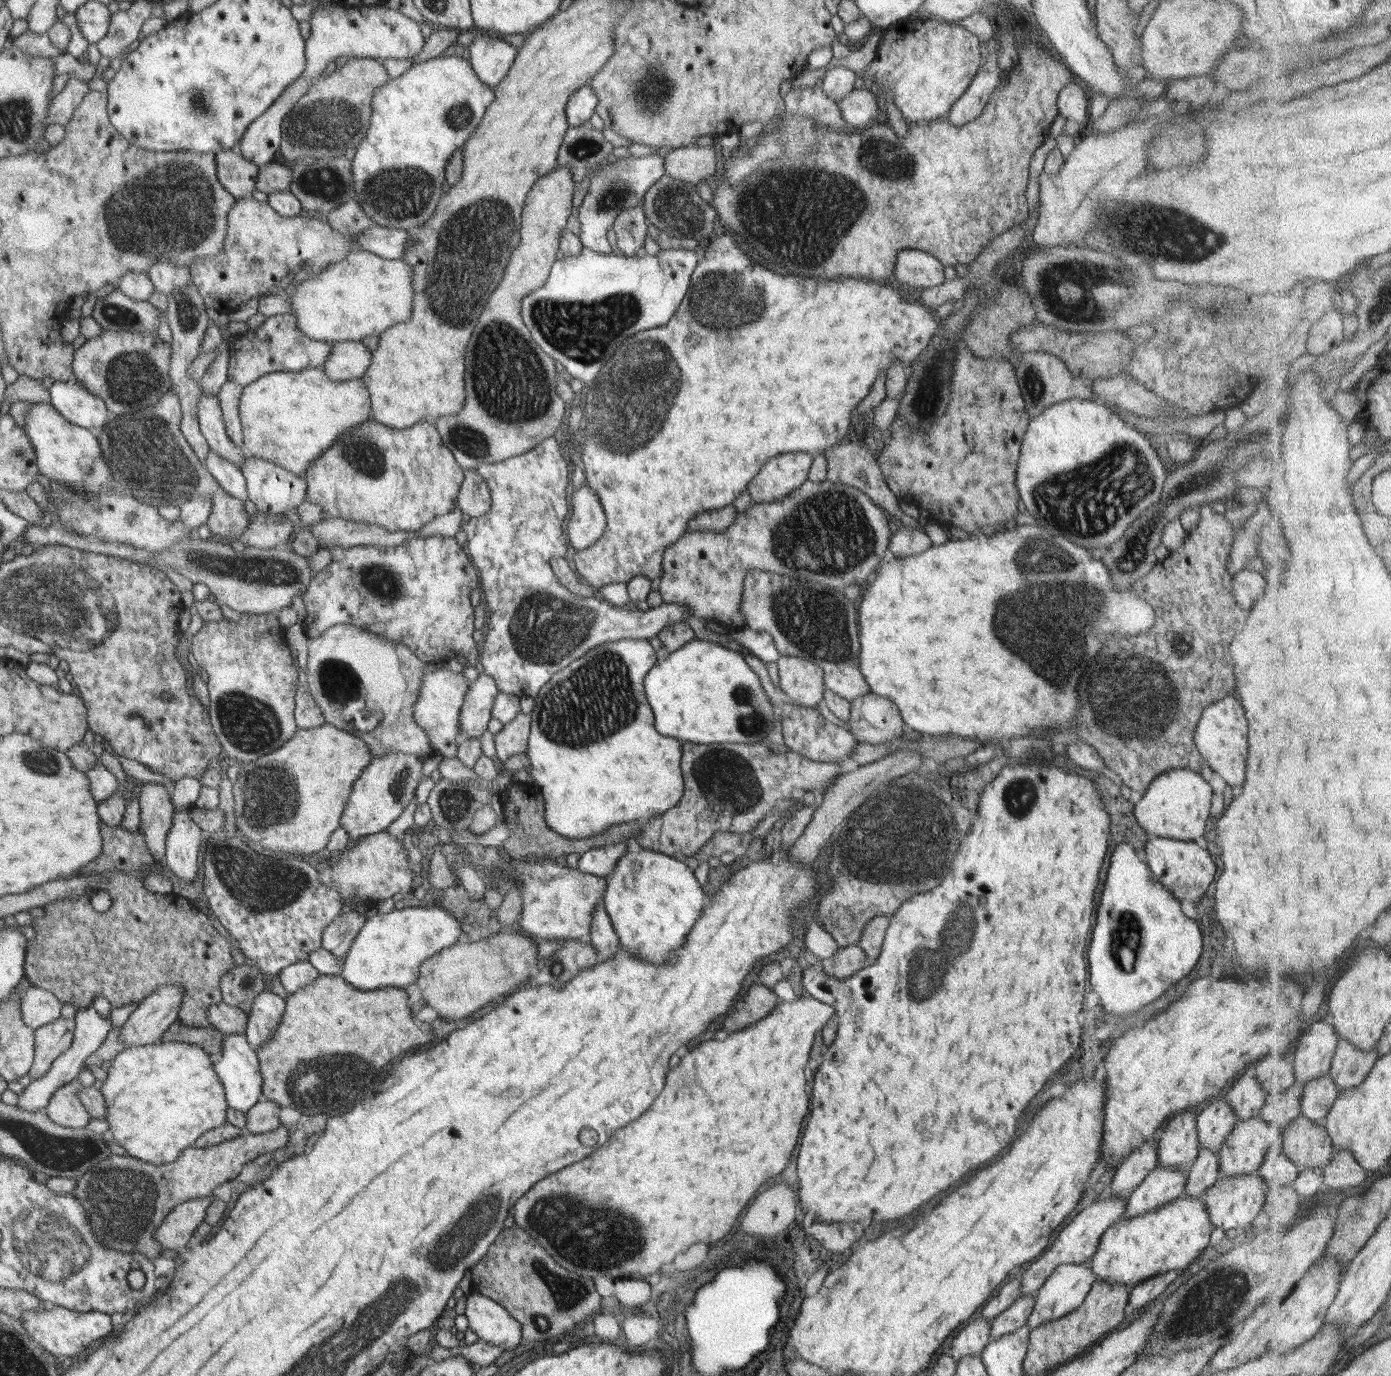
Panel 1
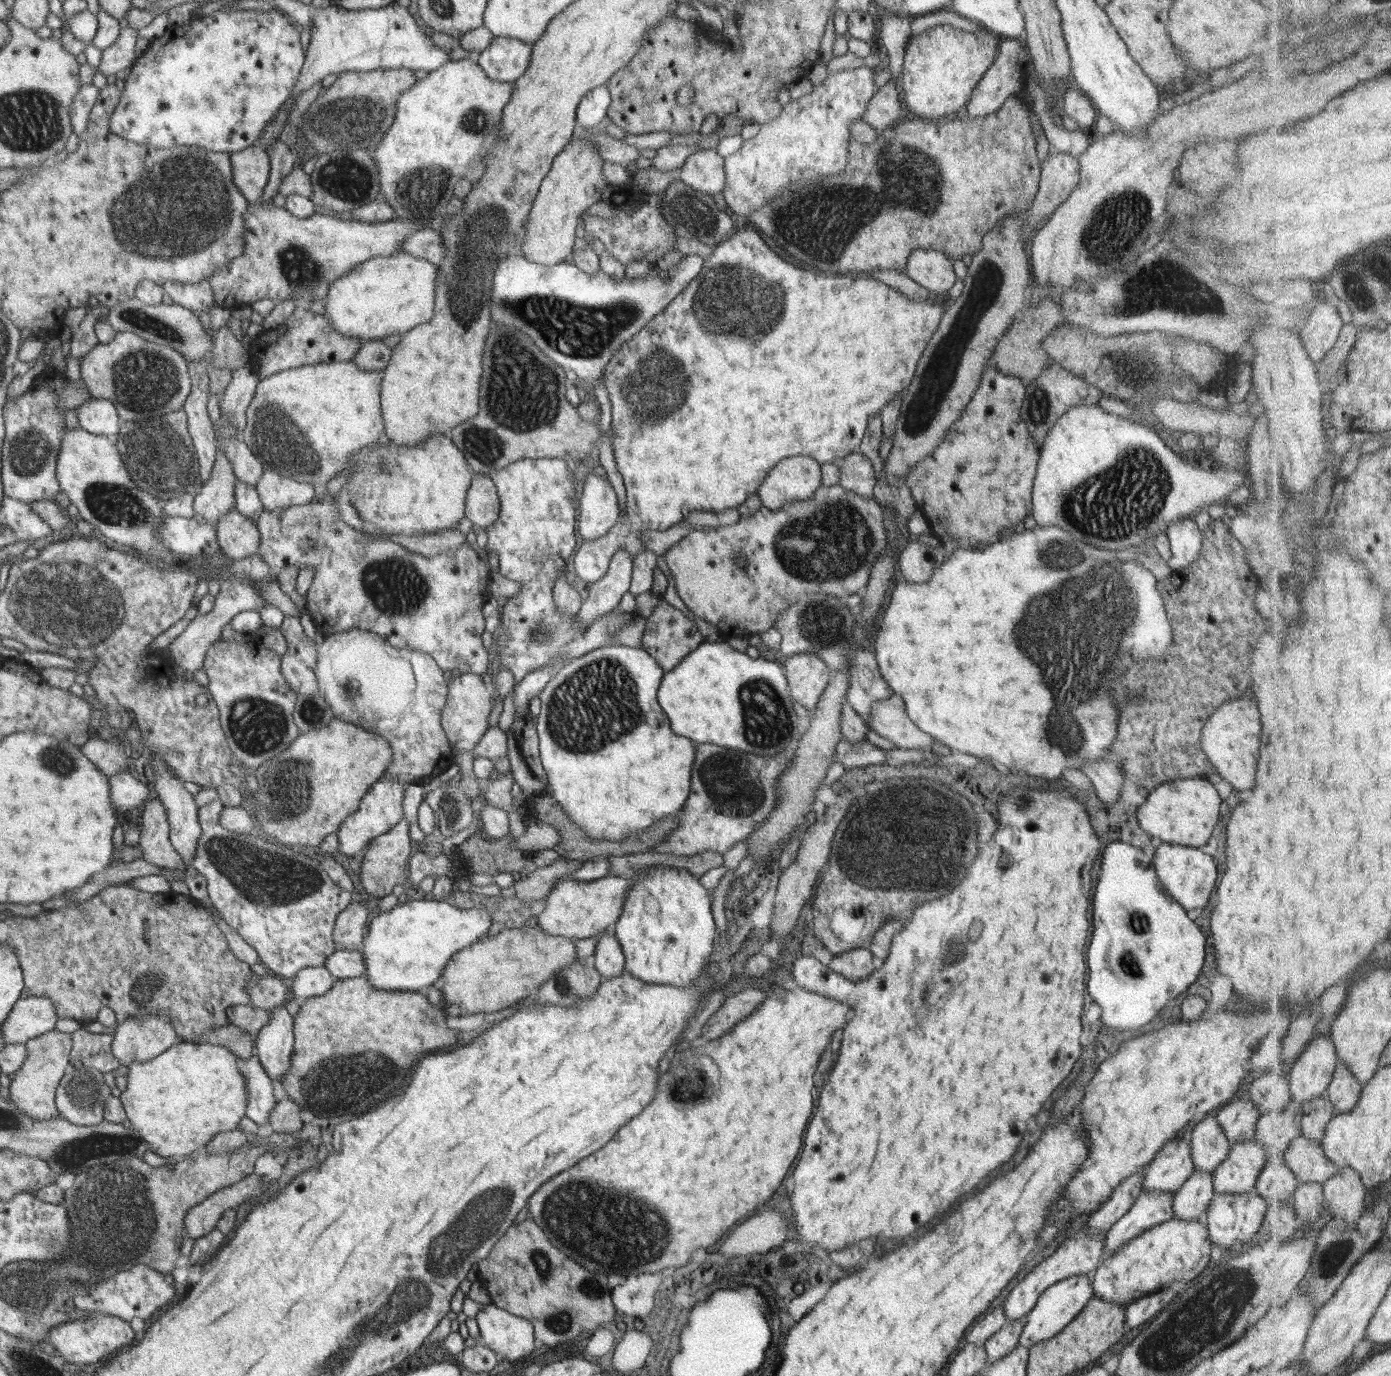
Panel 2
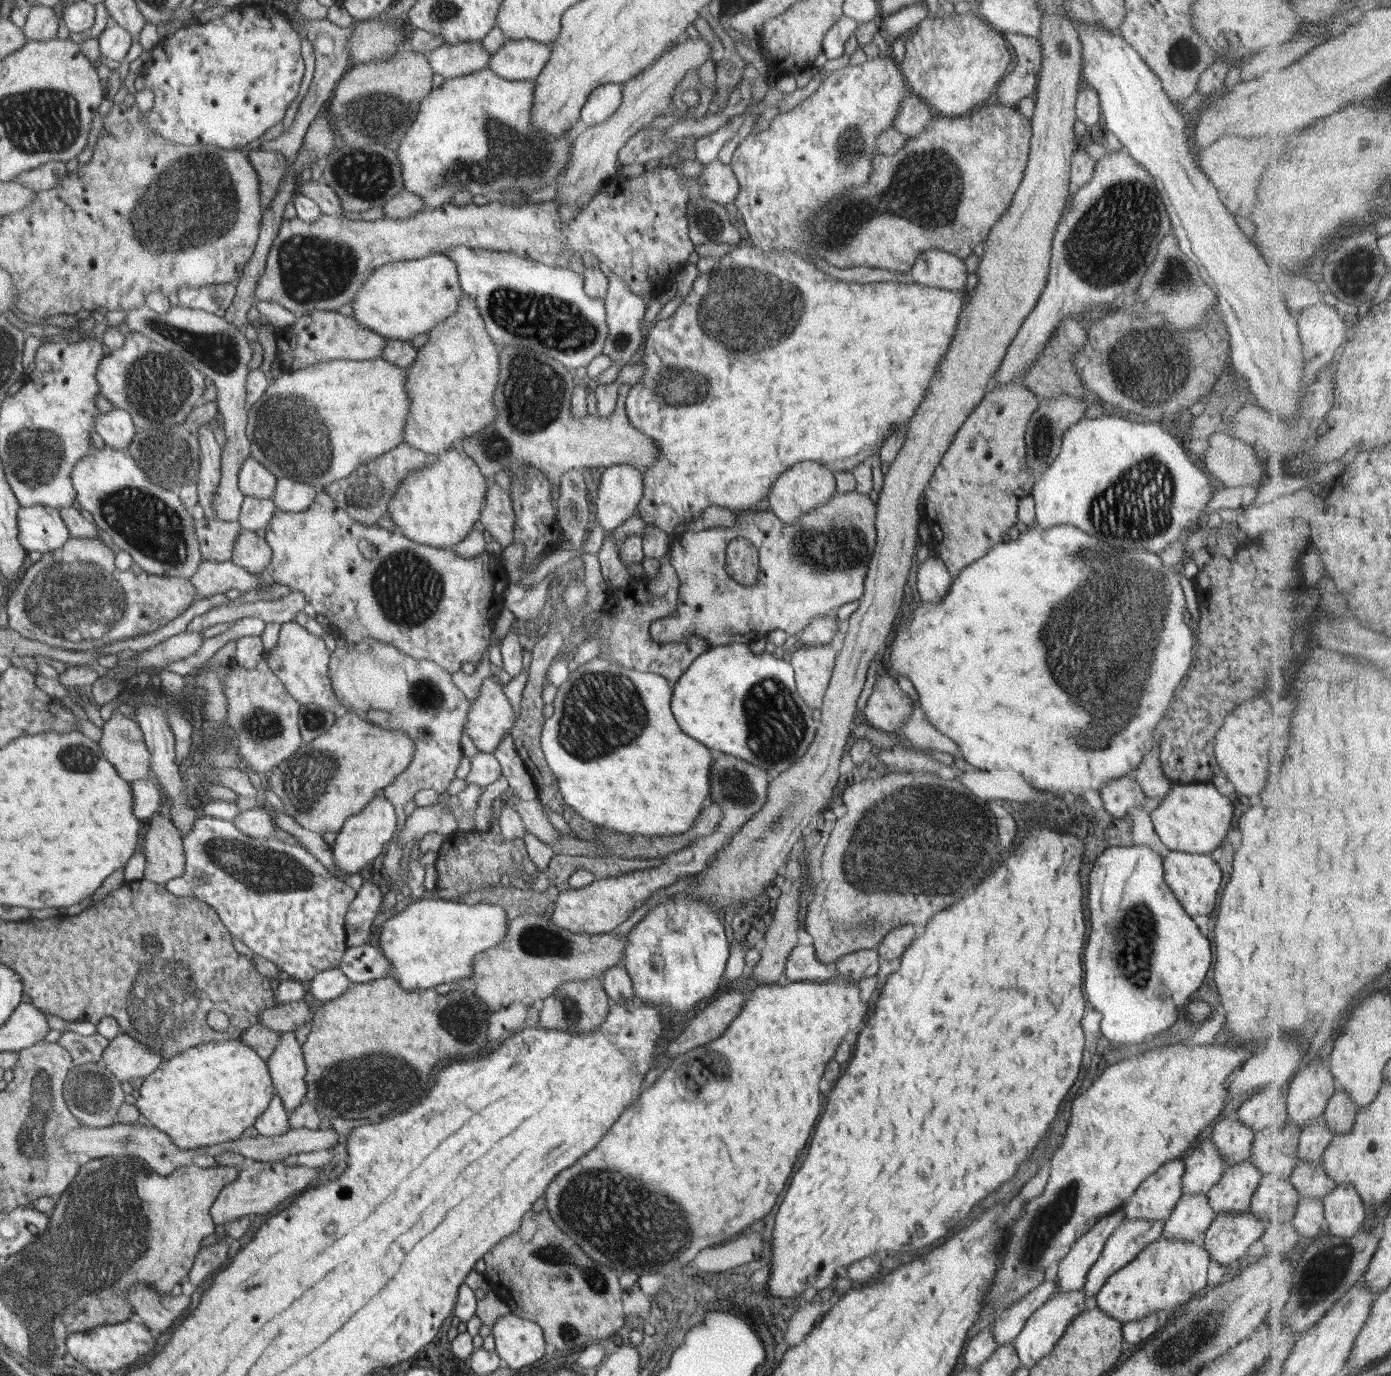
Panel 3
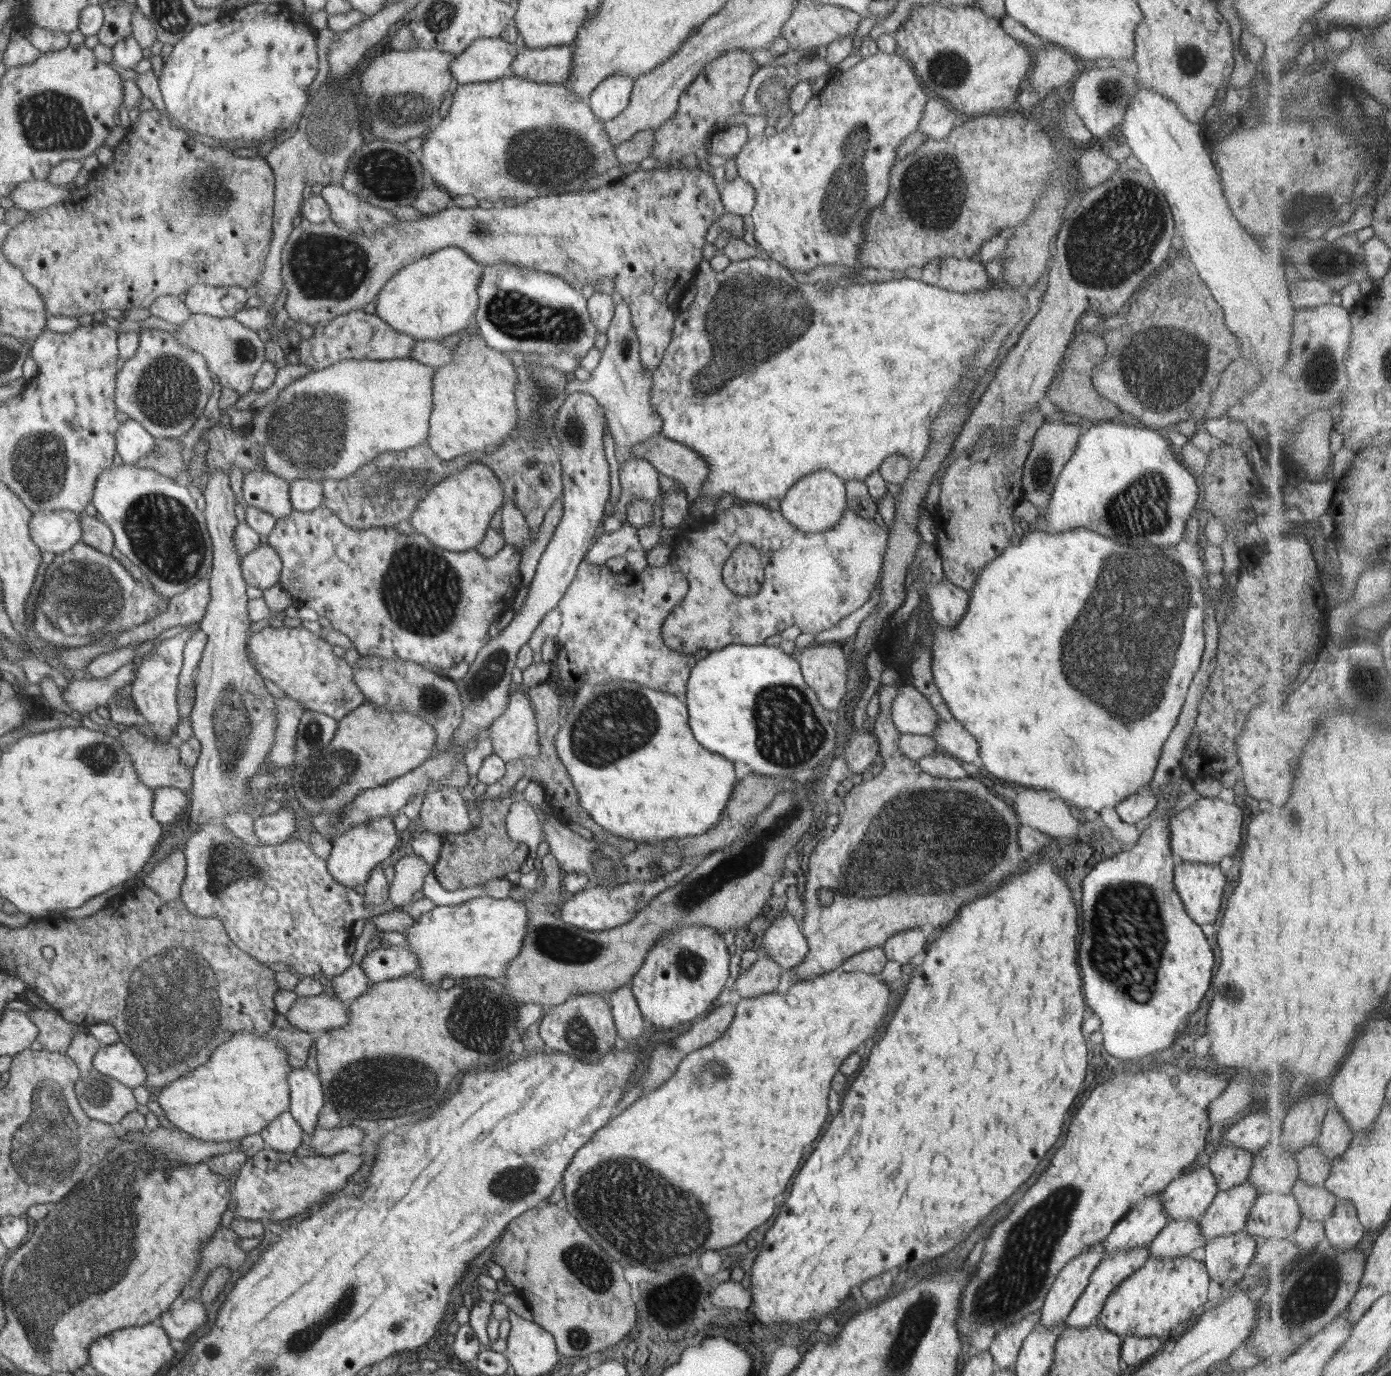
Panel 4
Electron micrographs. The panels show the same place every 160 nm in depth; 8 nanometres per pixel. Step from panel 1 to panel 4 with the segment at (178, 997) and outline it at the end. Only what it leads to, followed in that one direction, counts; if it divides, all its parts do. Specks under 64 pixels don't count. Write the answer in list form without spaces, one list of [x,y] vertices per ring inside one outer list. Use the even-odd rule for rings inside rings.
[[[121,1041],[98,1049],[93,1056],[93,1068],[94,1072],[108,1075],[131,1089],[143,1086],[147,1080],[143,1063]]]

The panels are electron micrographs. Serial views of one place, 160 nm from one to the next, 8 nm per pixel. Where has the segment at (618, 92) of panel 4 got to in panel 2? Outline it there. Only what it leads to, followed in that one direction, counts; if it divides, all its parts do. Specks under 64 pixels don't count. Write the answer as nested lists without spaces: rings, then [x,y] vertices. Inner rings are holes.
[[[608,85],[598,86],[588,91],[576,109],[576,125],[584,129],[601,127],[606,121],[607,110],[611,103]]]

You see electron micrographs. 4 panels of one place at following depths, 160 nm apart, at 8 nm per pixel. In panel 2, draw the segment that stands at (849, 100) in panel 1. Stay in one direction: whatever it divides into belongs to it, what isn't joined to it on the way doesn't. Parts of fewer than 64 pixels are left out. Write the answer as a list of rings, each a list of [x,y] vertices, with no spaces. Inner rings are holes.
[[[898,78],[884,79],[863,114],[862,120],[879,131],[894,128],[906,117],[910,117],[897,91]]]

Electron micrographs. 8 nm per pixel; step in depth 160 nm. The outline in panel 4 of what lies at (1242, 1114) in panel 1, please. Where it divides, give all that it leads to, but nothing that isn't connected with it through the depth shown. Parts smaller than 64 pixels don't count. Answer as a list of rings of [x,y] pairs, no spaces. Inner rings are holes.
[[[1220,1144],[1210,1156],[1209,1169],[1216,1179],[1218,1191],[1228,1191],[1249,1179],[1253,1155],[1232,1145]]]

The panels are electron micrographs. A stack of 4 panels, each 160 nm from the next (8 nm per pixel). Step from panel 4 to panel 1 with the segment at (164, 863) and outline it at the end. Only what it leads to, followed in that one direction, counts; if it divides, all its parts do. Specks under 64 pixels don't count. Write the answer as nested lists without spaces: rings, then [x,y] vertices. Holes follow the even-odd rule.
[[[158,783],[144,784],[138,802],[141,810],[139,831],[144,835],[153,859],[163,862],[164,852],[167,852],[166,834],[171,830],[172,816],[175,816],[168,792]]]

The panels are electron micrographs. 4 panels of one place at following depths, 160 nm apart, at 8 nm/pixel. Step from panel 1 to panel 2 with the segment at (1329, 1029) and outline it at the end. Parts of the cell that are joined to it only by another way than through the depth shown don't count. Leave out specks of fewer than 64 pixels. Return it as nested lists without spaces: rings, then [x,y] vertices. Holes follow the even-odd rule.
[[[1319,1036],[1288,1070],[1295,1100],[1308,1103],[1314,1098],[1330,1093],[1337,1070],[1343,1063],[1343,1058],[1340,1056],[1332,1036]]]

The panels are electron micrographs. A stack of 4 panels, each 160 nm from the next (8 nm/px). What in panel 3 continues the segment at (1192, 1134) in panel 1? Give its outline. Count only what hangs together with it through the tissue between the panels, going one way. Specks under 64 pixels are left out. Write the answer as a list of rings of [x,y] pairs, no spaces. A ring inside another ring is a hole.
[[[1174,1159],[1163,1164],[1124,1204],[1125,1220],[1167,1220],[1183,1195],[1185,1162]]]

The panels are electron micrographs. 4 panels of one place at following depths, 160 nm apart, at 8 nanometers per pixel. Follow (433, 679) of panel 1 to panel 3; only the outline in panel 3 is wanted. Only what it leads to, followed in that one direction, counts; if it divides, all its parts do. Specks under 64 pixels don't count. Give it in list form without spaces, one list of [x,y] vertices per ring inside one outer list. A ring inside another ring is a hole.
[[[491,679],[482,682],[480,695],[471,704],[466,715],[466,732],[475,747],[485,753],[492,753],[503,736],[515,726],[518,711],[515,711],[506,698],[503,687]]]

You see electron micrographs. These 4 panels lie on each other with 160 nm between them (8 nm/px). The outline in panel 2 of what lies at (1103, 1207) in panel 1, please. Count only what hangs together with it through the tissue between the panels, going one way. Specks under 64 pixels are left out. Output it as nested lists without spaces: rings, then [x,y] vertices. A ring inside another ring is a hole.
[[[1088,1227],[1080,1230],[1075,1236],[1066,1238],[1062,1245],[1041,1264],[1038,1264],[1006,1297],[1003,1302],[1003,1311],[1007,1320],[1019,1320],[1026,1318],[1027,1314],[1036,1306],[1040,1295],[1049,1286],[1074,1275],[1091,1275],[1100,1265],[1103,1257],[1104,1234],[1089,1234]]]

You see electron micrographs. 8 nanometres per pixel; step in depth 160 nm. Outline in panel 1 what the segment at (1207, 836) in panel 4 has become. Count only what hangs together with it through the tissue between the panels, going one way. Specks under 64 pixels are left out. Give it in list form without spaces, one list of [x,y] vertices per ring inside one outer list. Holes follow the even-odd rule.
[[[1191,770],[1165,771],[1156,776],[1135,804],[1133,813],[1142,830],[1162,838],[1190,842],[1205,836],[1206,820],[1210,816],[1212,788],[1200,773]]]

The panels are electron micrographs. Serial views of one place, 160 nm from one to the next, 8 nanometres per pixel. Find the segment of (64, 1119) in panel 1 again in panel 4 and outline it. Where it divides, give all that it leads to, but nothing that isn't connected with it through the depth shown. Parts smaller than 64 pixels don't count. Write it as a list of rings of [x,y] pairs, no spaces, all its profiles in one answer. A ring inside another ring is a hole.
[[[102,1073],[79,1078],[76,1094],[84,1114],[104,1124],[121,1123],[126,1115],[136,1111],[132,1089]]]

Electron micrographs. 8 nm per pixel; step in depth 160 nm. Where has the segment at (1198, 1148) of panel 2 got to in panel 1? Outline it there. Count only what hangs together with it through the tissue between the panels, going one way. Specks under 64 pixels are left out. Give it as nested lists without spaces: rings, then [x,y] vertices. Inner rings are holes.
[[[1222,1095],[1214,1098],[1200,1108],[1196,1122],[1199,1145],[1218,1154],[1222,1143],[1238,1122],[1236,1112],[1229,1107]]]

